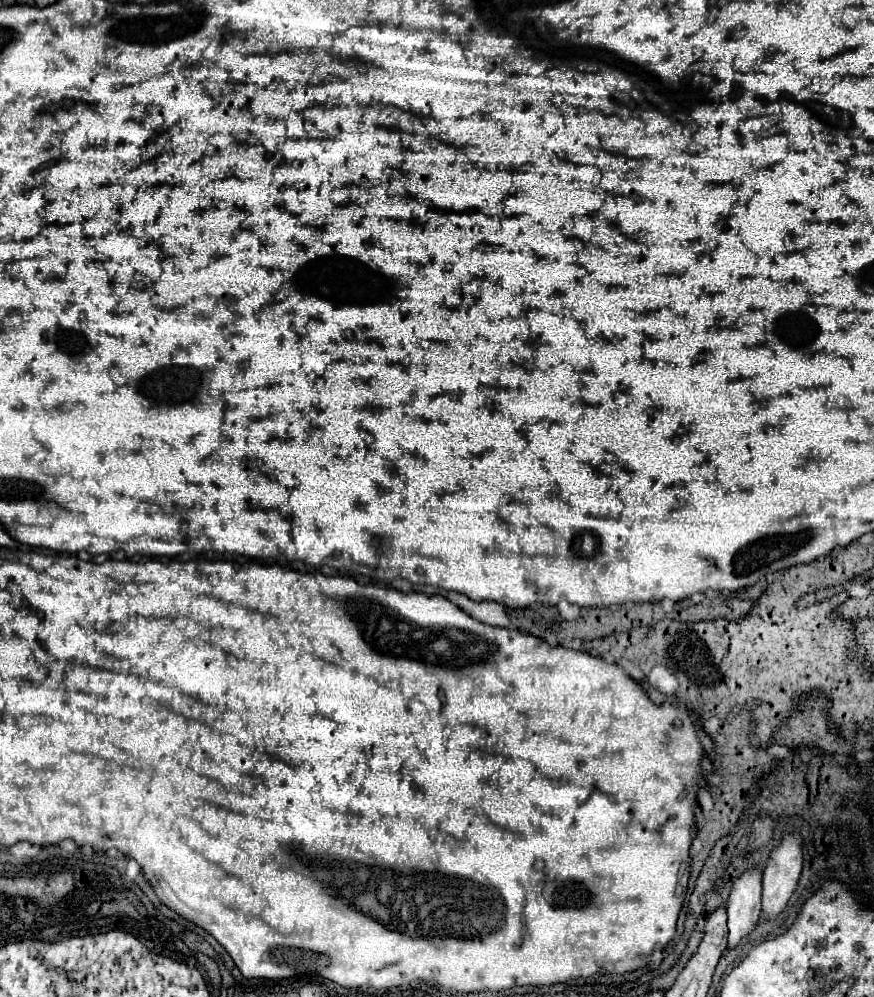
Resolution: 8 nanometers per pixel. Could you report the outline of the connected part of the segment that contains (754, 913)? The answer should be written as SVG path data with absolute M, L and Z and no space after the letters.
M747 869L735 883L727 903L729 947L735 947L761 917L761 871Z

